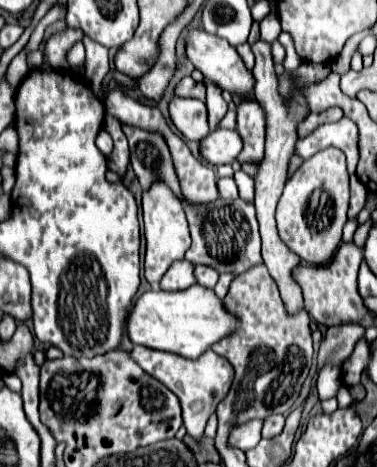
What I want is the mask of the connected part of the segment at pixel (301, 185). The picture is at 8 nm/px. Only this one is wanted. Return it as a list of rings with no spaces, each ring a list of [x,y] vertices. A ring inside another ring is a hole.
[[[328,147],[312,159],[306,159],[298,171],[290,177],[278,203],[276,223],[280,239],[292,249],[302,261],[310,265],[324,265],[332,259],[334,251],[342,243],[342,227],[346,223],[350,187],[346,157],[336,147]]]

